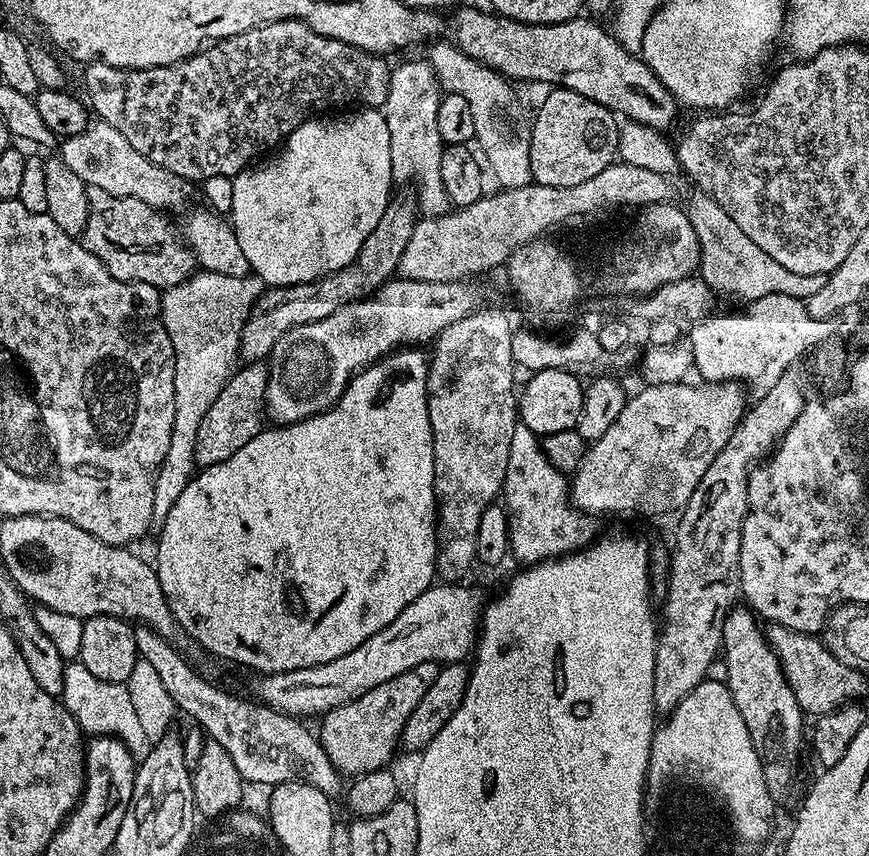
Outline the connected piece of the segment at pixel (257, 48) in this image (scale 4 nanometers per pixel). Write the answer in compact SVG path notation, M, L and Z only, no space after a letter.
M279 20L269 24L259 24L257 28L246 30L242 34L234 34L225 40L209 43L200 51L195 52L194 55L186 57L185 60L180 60L177 64L167 64L157 68L119 68L118 66L110 66L99 62L89 63L85 67L88 69L84 72L84 88L88 91L86 100L91 111L95 115L97 112L100 115L97 117L103 123L114 126L114 130L118 130L118 134L122 134L122 138L126 138L126 142L130 142L130 146L134 146L134 150L138 150L138 154L150 158L150 162L178 174L186 181L203 182L206 178L214 178L215 176L237 176L239 172L244 171L255 161L252 159L259 152L270 151L269 153L271 153L273 150L279 149L284 141L288 139L288 135L301 122L309 119L313 113L324 114L329 110L340 110L343 109L340 108L343 104L356 104L352 106L367 106L379 109L386 102L386 94L390 90L390 78L392 77L392 68L384 60L387 59L383 55L373 54L349 44L343 44L334 38L326 38L302 20Z

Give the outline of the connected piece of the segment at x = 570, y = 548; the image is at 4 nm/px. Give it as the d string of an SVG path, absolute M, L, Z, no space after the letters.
M521 423L514 426L514 439L510 441L510 458L506 458L506 478L502 493L504 509L508 511L508 533L510 534L510 556L524 566L538 564L542 560L558 556L571 556L591 545L597 539L596 524L591 515L581 512L572 503L570 480L546 458L541 437Z

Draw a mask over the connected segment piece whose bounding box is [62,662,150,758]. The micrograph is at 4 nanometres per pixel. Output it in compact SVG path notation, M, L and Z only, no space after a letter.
M78 662L67 663L64 667L64 694L62 703L66 710L80 723L85 733L97 736L114 736L128 747L133 756L143 758L147 756L150 742L138 714L134 711L134 701L130 699L130 690L127 684L111 684L102 682L102 678L94 678L86 666Z

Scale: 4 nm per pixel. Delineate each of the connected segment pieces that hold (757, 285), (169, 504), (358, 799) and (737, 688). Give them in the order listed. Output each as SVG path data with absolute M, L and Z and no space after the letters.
M692 191L688 202L684 204L687 217L695 230L700 248L699 277L715 291L730 292L734 296L753 302L768 295L786 295L806 301L820 292L828 277L824 275L795 274L781 266L770 254L757 245L737 225L734 220L718 206L715 199L706 192Z
M200 270L189 280L183 280L178 286L167 289L160 302L160 317L164 320L166 334L170 334L170 342L174 346L176 369L174 370L174 426L170 436L170 450L160 464L154 486L154 514L153 521L163 522L166 514L182 498L182 490L192 481L197 471L196 463L196 435L202 426L202 418L218 398L222 386L232 376L240 356L240 336L244 333L244 323L247 322L252 307L256 305L260 295L266 290L266 285L259 276L249 274L242 278L230 278L230 274L214 274L207 270Z
M422 662L422 666L414 666L406 670L406 674L398 674L398 678L390 678L390 682L374 686L374 690L366 690L362 698L324 713L319 721L320 745L326 750L326 758L330 758L337 773L360 776L348 788L348 804L356 811L357 817L382 814L401 795L394 777L364 775L376 772L391 762L396 747L401 747L404 727L414 714L414 706L422 702L422 694L430 690L440 669L441 665L434 662Z
M737 606L728 613L724 623L722 664L723 660L723 675L734 698L734 706L738 706L738 714L742 714L746 730L750 730L754 750L758 750L766 786L773 800L783 802L796 784L800 755L806 752L806 716L794 698L794 690L790 690L780 659L768 645L761 621L747 606Z

